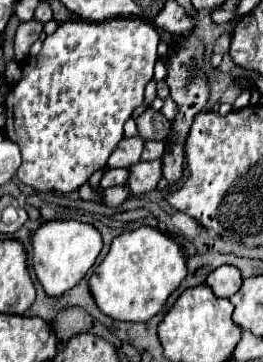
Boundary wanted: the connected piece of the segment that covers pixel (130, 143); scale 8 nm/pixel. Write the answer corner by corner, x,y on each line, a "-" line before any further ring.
138,136
124,138
108,158
108,168
130,168
132,164
140,162
140,154
144,150
144,140

